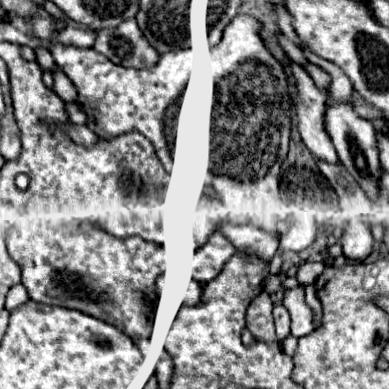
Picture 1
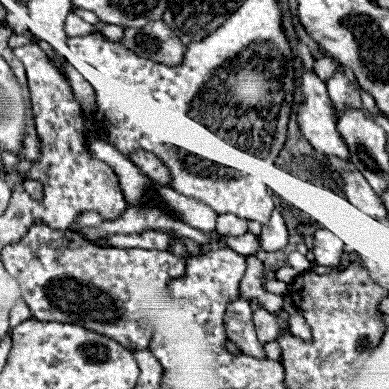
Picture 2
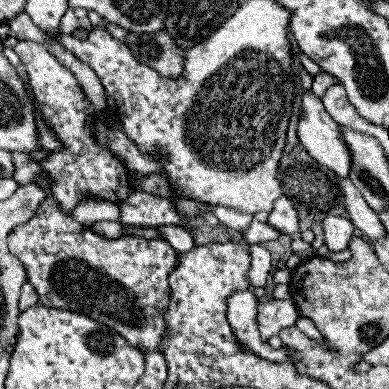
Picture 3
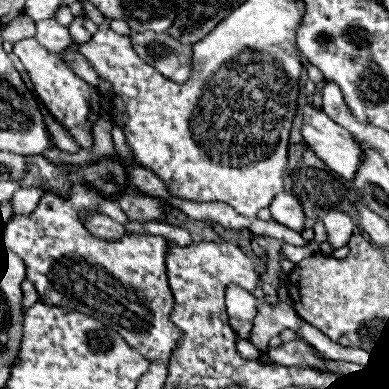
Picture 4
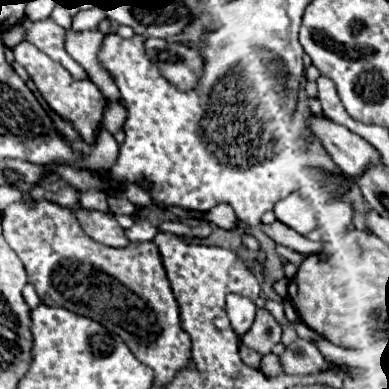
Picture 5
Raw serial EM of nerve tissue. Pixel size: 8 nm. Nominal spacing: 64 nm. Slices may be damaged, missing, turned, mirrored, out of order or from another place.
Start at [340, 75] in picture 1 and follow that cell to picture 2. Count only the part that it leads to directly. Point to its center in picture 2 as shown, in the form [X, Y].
[344, 94]

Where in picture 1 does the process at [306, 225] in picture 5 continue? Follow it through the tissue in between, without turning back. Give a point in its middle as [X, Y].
[303, 231]

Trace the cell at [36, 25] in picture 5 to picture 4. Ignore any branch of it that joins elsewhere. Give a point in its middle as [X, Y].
[52, 35]

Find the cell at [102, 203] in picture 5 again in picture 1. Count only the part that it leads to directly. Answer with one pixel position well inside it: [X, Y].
[64, 263]

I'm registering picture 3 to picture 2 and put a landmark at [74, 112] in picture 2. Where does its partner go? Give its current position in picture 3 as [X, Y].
[77, 107]

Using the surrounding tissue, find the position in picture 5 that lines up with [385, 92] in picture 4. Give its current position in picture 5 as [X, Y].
[383, 87]

